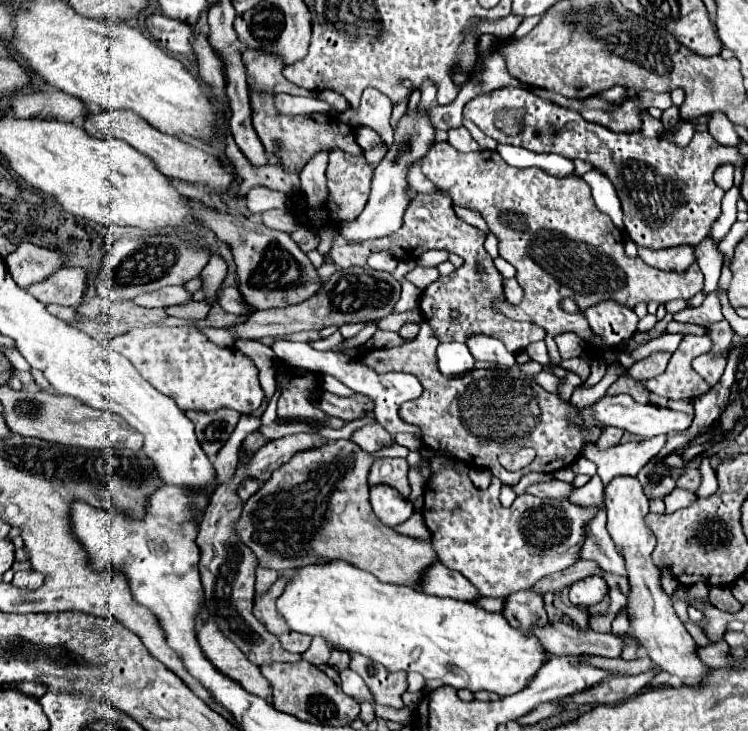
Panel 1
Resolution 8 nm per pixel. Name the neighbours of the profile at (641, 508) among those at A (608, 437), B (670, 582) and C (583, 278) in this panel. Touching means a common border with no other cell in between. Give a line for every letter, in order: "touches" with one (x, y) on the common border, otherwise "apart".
A: apart
B: touches (661, 586)
C: apart

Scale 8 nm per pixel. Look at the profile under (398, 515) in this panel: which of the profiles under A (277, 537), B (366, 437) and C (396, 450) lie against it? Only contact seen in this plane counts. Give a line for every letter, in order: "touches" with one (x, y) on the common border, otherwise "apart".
A: touches (374, 513)
B: apart
C: apart

